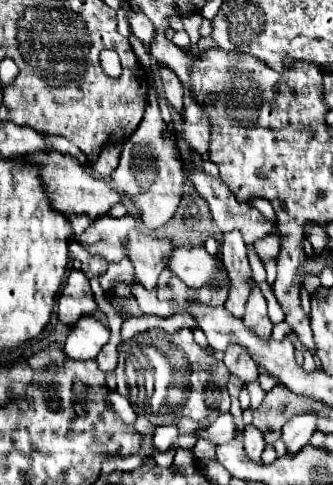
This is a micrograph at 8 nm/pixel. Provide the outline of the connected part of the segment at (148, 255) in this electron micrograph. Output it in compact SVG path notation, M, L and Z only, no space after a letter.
M138 231L128 233L128 259L134 267L134 277L144 289L154 289L158 275L164 269L164 257L174 249L172 241L142 235Z

